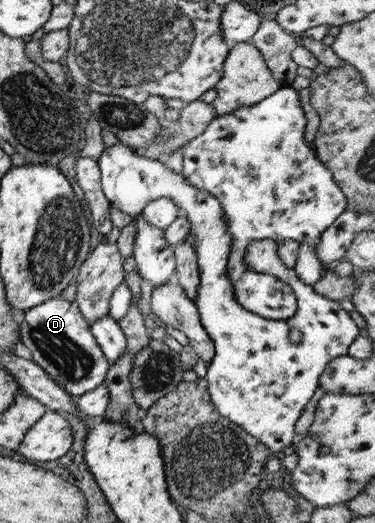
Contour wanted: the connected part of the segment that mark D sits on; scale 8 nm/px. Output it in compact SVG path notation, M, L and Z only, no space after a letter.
M53 297L33 306L25 312L19 330L20 342L31 352L31 361L52 377L65 394L81 396L104 383L110 362L95 342L75 301Z

